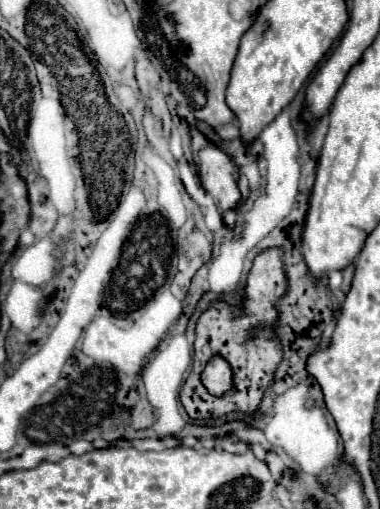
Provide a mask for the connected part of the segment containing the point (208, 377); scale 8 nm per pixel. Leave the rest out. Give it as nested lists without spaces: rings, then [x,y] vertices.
[[[215,355],[207,363],[207,367],[205,367],[203,375],[201,375],[201,381],[209,389],[209,393],[213,393],[217,397],[223,395],[225,391],[231,389],[231,369],[229,369],[229,363],[223,357]]]

